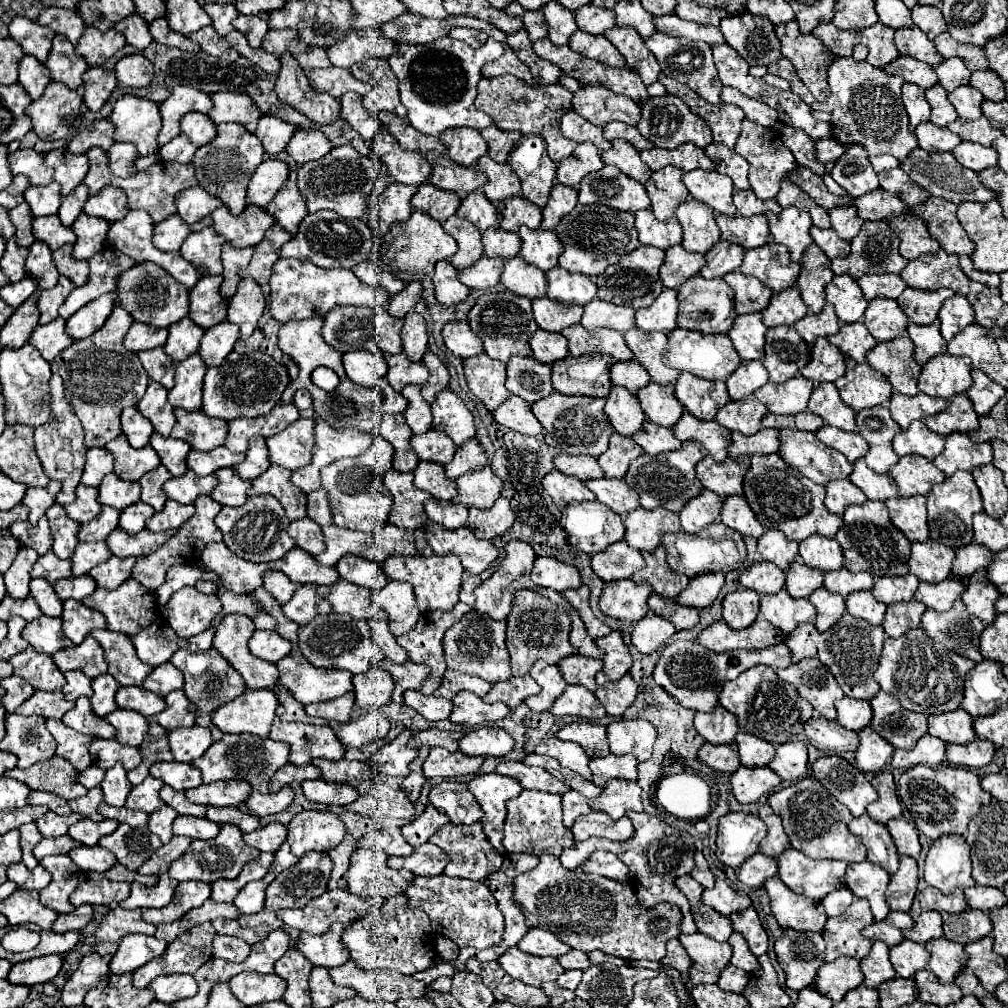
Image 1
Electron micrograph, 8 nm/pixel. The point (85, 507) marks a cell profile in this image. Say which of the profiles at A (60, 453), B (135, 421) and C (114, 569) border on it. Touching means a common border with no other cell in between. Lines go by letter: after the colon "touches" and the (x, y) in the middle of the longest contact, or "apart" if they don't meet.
A: touches (75, 495)
B: apart
C: apart

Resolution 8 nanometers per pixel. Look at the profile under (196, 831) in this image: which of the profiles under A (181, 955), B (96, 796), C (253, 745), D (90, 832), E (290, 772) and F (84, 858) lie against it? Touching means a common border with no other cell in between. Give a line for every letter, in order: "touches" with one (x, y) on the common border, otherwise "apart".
A: apart
B: apart
C: apart
D: apart
E: apart
F: apart

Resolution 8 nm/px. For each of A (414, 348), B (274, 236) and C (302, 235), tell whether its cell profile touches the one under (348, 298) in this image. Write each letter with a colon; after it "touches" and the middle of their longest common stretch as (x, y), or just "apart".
A: apart
B: touches (270, 273)
C: touches (316, 264)

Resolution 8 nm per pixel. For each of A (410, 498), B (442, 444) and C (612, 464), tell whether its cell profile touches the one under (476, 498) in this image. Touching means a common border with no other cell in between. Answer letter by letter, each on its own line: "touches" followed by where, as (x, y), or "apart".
A: apart
B: apart
C: apart

